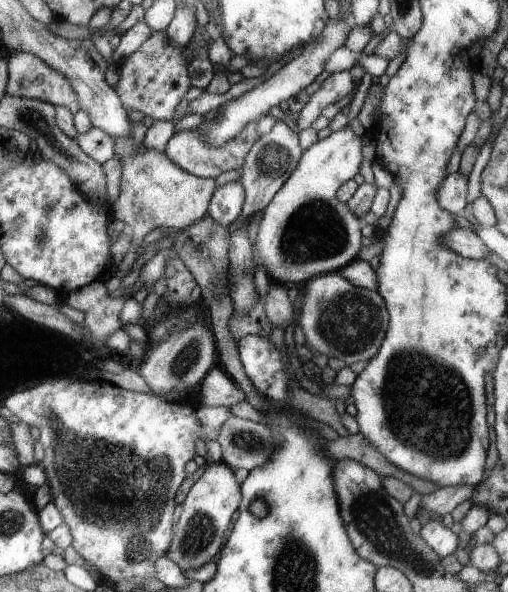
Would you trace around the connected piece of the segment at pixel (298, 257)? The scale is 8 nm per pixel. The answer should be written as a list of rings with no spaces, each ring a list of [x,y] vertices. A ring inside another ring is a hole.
[[[349,125],[334,132],[322,134],[310,148],[305,150],[288,180],[274,195],[266,206],[264,217],[259,224],[259,231],[252,237],[253,273],[257,264],[264,265],[272,280],[282,284],[302,284],[312,277],[332,273],[345,267],[358,257],[362,248],[362,220],[350,210],[346,202],[337,196],[342,184],[360,173],[362,164],[362,138],[372,136],[373,129],[367,134],[358,136]]]

